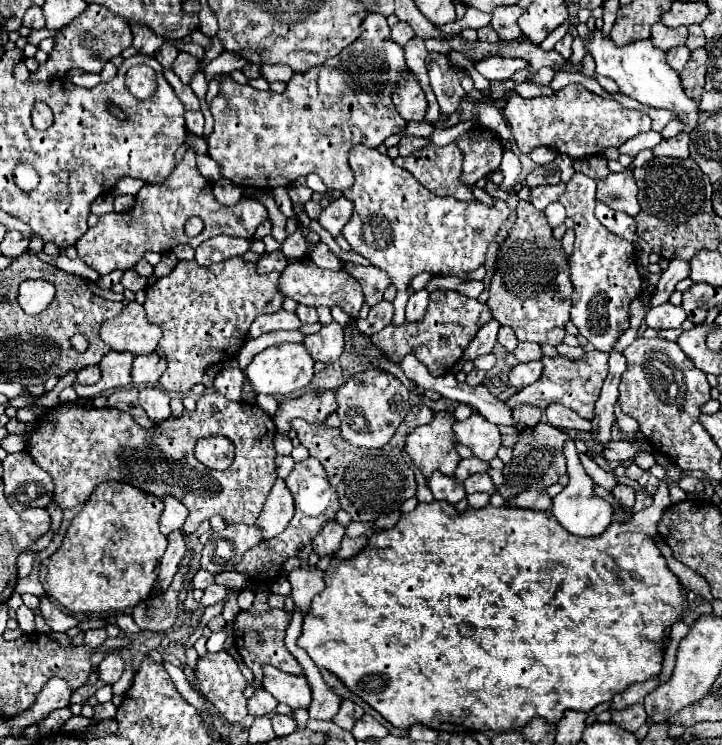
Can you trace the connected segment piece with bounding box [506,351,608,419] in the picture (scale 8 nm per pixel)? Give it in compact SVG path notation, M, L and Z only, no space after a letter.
M592 351L592 353L586 353L578 361L570 361L566 357L556 357L556 359L542 357L542 365L544 365L542 377L536 383L518 391L516 395L508 397L506 399L508 407L514 409L518 405L534 405L534 407L546 409L550 403L562 403L568 409L576 411L580 417L592 419L594 417L594 403L598 401L602 381L606 379L606 373L608 373L608 353Z

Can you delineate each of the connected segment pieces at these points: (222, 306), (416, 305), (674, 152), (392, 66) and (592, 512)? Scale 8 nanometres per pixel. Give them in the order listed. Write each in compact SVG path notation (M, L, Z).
M230 257L208 267L200 267L196 261L180 261L170 275L148 287L144 303L146 317L150 323L162 329L162 339L156 347L156 353L168 361L168 367L158 381L162 389L168 393L188 393L196 383L200 383L208 367L234 359L246 341L250 323L260 313L274 313L282 309L282 301L286 297L280 295L278 281L280 275L258 275L254 263L246 263L242 257Z
M422 289L422 291L412 293L408 299L408 305L406 305L406 321L416 323L416 321L424 319L426 309L428 309L428 291Z
M682 131L672 139L662 139L654 149L654 157L678 157L686 159L688 157L688 133Z
M370 13L370 15L364 19L362 27L360 27L360 37L358 37L352 45L348 45L344 51L340 51L340 55L330 57L326 63L322 63L322 65L318 65L318 67L312 67L312 69L308 69L306 73L296 73L296 75L288 81L288 87L286 87L284 93L258 91L258 89L254 89L254 87L250 87L250 85L240 85L240 83L232 81L230 75L224 75L224 77L220 79L220 91L218 91L218 95L214 97L214 101L210 103L210 111L212 111L212 117L214 117L214 131L212 131L210 137L206 139L206 141L208 141L208 147L210 147L208 155L210 155L216 163L220 163L222 175L224 175L226 179L230 179L230 181L232 181L234 185L238 185L238 187L262 187L262 189L288 187L288 185L294 183L300 175L318 173L318 175L322 177L322 181L326 183L328 189L344 191L344 189L348 189L348 187L354 183L354 175L352 175L352 169L350 169L350 165L348 165L348 151L350 151L350 147L356 145L356 143L364 143L366 147L378 147L378 145L382 145L382 141L384 141L386 137L398 135L398 133L402 133L402 131L406 129L406 121L400 119L400 115L398 115L398 111L394 109L394 103L392 103L392 91L396 89L396 83L398 83L400 79L404 79L404 75L410 75L410 69L408 69L406 59L404 59L404 49L390 39L390 27L388 27L386 19L384 19L382 15Z
M570 439L566 445L564 445L564 455L566 455L566 465L568 465L568 477L570 477L570 483L568 487L564 487L562 493L558 493L554 499L552 499L552 515L556 517L556 521L568 531L568 533L574 533L574 535L580 535L580 537L598 537L604 533L604 529L612 523L614 519L614 509L608 501L604 501L602 497L598 497L594 493L594 483L592 479L586 475L584 467L580 465L580 459L578 459L578 451L574 447L574 439Z

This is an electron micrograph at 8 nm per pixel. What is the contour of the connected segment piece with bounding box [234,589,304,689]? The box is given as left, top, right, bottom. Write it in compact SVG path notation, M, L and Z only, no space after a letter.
M270 589L258 591L254 605L248 611L240 611L234 619L236 649L242 655L244 663L252 669L254 687L258 687L258 689L262 687L262 667L264 665L272 665L272 667L276 667L280 671L286 671L286 673L304 675L300 663L296 661L296 657L284 645L284 633L286 633L286 627L290 623L290 613L286 613L284 609L272 609L268 605L268 595L270 595Z

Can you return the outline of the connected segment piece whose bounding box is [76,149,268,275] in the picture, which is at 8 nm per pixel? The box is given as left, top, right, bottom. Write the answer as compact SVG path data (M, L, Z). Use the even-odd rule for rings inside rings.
M188 149L182 161L176 165L174 173L162 185L144 185L136 195L134 207L126 213L106 213L100 215L96 227L90 227L76 243L78 257L90 265L100 275L106 275L114 269L132 269L140 259L144 259L146 251L168 253L180 243L188 243L190 247L198 247L206 239L216 235L244 237L252 239L256 227L268 219L266 207L258 199L242 197L236 205L226 207L218 203L212 193L212 183L200 175L196 167L196 153ZM198 215L204 221L204 231L198 237L186 237L184 221L188 217Z

